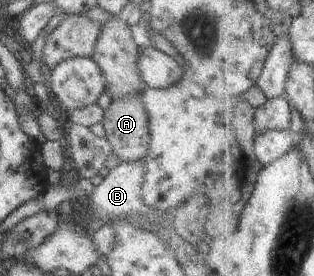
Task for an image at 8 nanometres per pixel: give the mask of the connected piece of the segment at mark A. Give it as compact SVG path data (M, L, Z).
M140 96L114 100L104 110L105 139L121 162L146 159L151 143L147 120Z

